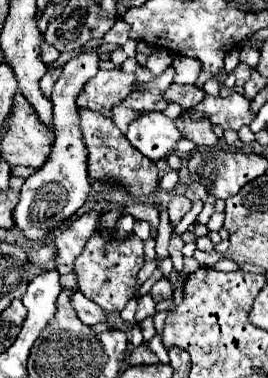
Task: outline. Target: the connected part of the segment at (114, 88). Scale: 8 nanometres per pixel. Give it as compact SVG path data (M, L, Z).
M100 69L80 91L78 105L112 119L112 109L124 101L124 97L132 91L134 83L134 73L126 73L122 69Z

